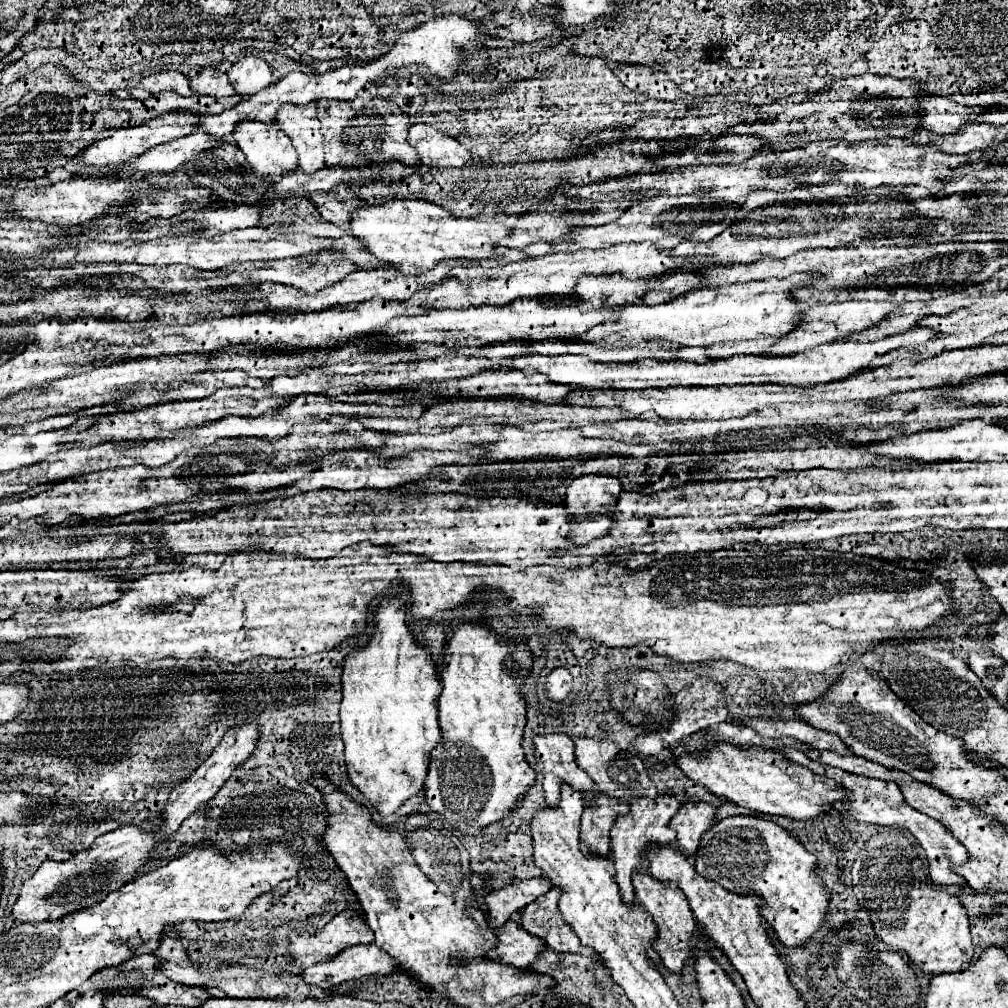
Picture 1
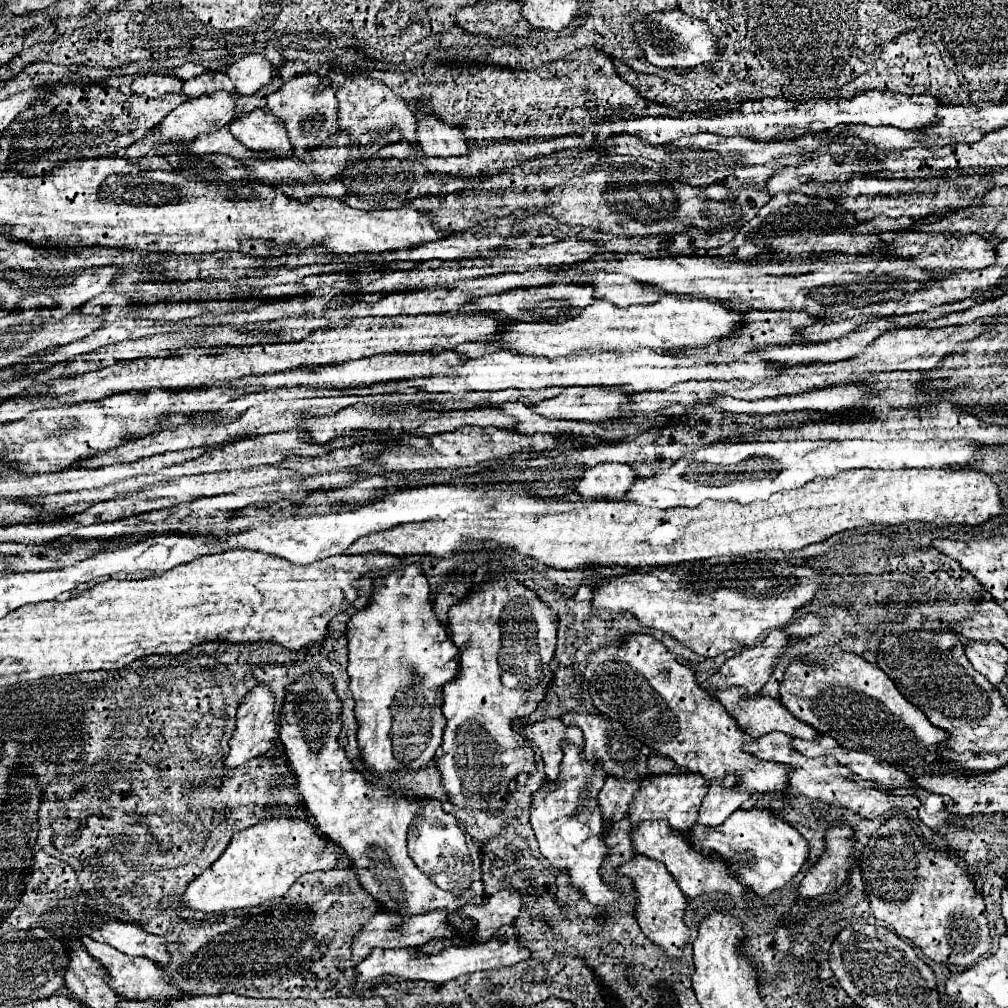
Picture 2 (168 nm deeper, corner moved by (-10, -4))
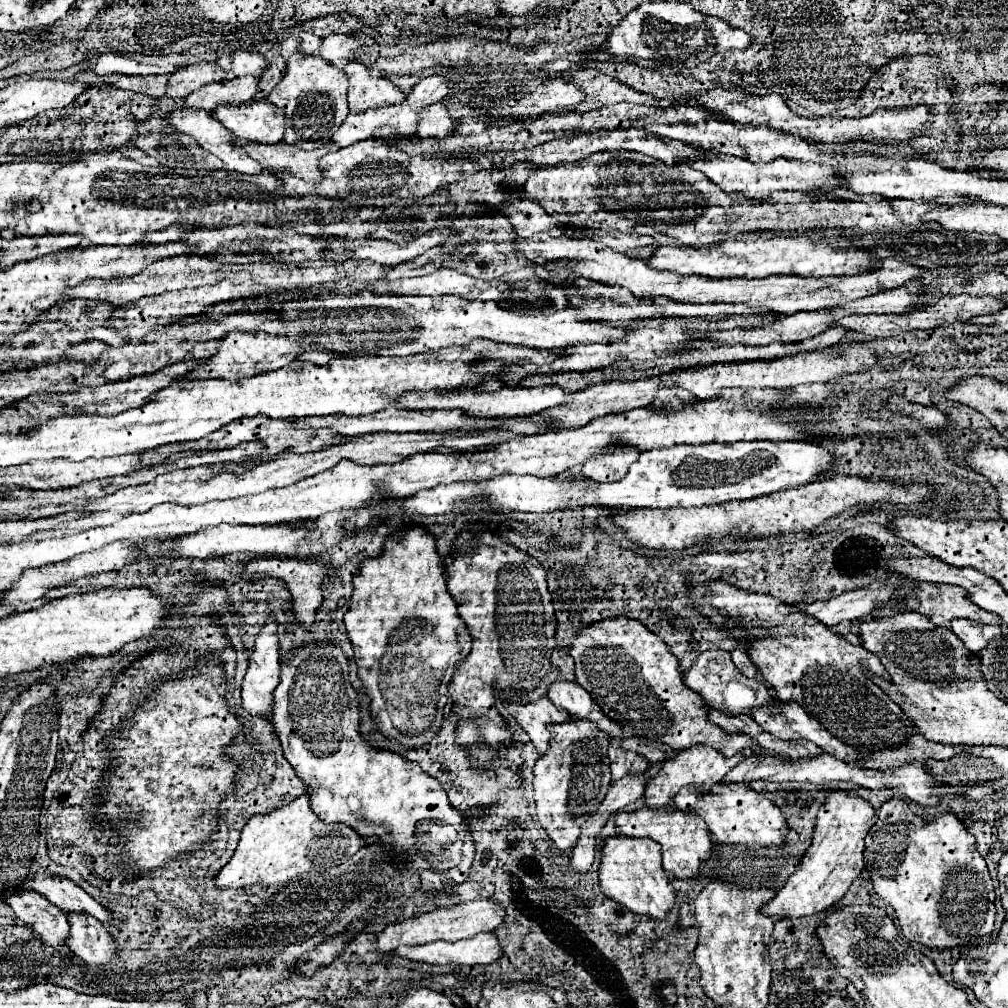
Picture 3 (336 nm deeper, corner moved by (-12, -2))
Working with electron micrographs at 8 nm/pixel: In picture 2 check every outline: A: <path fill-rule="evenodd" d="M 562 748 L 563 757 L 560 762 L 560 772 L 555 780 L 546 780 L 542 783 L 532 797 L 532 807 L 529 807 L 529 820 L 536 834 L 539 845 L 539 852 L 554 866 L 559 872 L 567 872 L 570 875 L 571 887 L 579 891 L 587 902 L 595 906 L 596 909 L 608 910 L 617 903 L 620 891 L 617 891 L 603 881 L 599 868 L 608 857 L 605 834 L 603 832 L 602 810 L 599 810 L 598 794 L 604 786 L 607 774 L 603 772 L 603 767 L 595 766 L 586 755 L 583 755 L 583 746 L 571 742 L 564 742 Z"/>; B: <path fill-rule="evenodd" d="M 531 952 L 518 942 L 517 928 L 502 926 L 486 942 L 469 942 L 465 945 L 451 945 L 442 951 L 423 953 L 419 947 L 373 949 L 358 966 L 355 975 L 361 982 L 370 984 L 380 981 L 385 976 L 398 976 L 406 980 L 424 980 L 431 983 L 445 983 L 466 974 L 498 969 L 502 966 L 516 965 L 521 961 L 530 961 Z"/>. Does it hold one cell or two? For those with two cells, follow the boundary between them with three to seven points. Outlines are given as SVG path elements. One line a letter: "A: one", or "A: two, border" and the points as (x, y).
A: one
B: one

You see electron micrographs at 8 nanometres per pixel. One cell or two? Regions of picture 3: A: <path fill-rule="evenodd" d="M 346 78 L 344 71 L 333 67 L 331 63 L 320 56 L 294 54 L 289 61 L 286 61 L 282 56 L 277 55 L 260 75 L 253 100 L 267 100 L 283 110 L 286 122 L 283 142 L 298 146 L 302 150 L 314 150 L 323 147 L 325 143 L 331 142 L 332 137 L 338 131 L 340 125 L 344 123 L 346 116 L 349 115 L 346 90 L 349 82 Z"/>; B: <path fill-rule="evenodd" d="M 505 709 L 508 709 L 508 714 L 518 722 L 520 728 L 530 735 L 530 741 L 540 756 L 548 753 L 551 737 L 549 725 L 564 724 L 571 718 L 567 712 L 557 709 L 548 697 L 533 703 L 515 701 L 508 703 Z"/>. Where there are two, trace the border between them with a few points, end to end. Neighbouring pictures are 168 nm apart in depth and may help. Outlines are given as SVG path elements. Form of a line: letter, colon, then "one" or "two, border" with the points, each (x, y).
A: two, border (287, 61), (283, 76), (267, 95), (267, 99)
B: one

